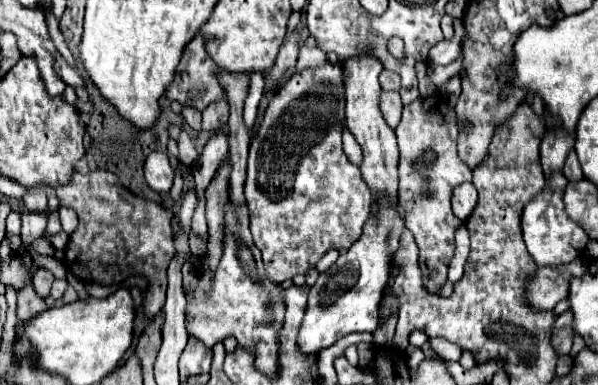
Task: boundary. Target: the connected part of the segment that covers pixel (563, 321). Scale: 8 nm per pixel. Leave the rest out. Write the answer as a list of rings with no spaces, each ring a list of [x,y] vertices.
[[[566,310],[564,314],[558,316],[558,322],[556,322],[556,328],[554,328],[554,342],[556,342],[556,348],[560,354],[570,354],[570,348],[572,348],[572,340],[576,336],[574,332],[574,326],[572,326],[572,312]]]

